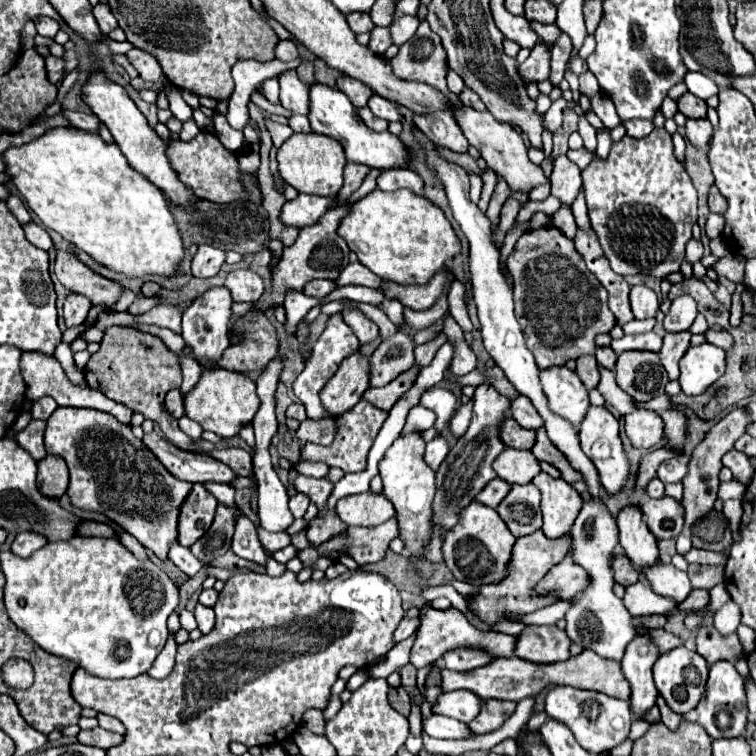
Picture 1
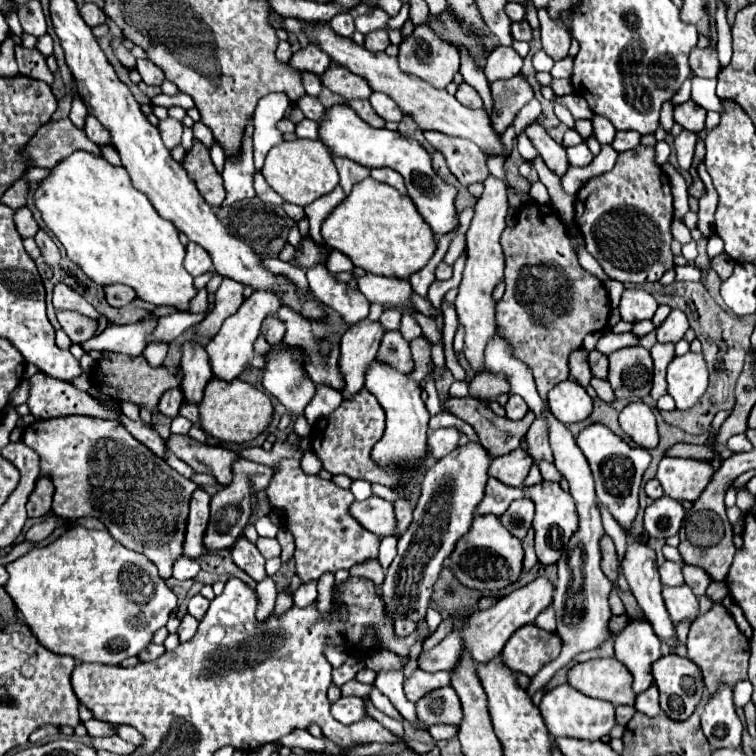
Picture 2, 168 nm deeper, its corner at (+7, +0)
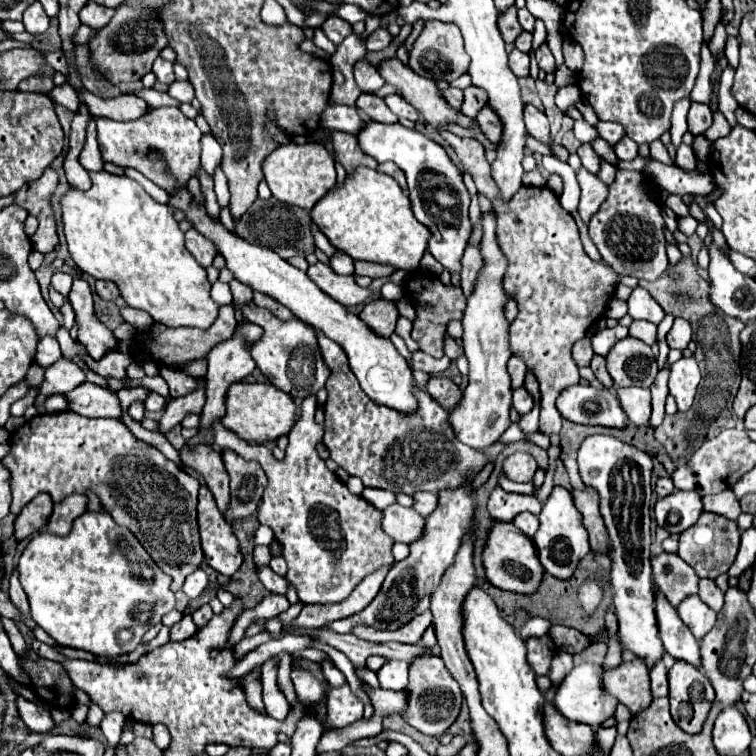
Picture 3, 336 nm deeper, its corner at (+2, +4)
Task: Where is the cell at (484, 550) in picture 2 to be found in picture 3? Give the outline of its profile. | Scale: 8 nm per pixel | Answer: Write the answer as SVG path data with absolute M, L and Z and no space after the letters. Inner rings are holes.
M492 522L492 528L488 530L486 544L482 550L482 564L486 580L500 588L510 592L534 592L542 580L544 568L540 568L540 560L536 556L534 542L526 538L512 522Z

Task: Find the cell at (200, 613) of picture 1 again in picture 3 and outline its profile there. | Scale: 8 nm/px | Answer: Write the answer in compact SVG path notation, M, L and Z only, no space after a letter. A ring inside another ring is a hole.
M186 614L178 624L174 624L174 626L170 628L170 638L172 638L172 640L186 640L186 638L194 636L196 630L198 630L198 628L196 628L192 616Z

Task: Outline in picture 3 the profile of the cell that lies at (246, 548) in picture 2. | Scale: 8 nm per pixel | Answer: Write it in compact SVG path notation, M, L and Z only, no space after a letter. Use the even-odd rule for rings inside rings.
M260 566L260 568L256 568L256 572L258 572L260 582L262 582L270 592L274 592L274 594L286 594L286 586L288 586L286 578L282 578L282 576L278 576L276 572L272 572L270 566Z

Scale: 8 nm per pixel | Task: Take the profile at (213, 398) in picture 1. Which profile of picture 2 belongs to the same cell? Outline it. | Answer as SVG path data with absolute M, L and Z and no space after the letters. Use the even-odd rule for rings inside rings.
M239 378L231 382L211 380L205 388L205 396L203 396L203 402L199 404L199 412L201 412L201 428L209 436L221 442L243 444L243 442L255 440L259 434L267 430L267 426L273 420L273 402L265 392L257 390L255 386Z

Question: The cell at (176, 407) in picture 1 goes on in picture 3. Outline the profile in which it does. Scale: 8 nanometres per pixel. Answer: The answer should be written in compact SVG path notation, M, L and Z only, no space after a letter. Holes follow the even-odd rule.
M160 364L160 376L168 382L170 386L170 396L172 398L180 398L186 396L188 392L192 392L196 388L196 378L186 376L180 370L172 370L172 368L164 368L164 364Z

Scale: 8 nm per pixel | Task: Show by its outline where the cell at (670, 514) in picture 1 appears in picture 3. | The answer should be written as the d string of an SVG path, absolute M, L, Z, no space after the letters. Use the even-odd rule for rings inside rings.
M674 490L670 496L664 496L654 506L654 516L658 526L672 534L680 534L690 528L702 512L702 498L696 492Z

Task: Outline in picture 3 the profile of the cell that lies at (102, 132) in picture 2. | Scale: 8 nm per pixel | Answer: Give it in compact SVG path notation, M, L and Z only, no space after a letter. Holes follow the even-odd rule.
M154 108L148 110L142 118L132 122L114 122L110 118L96 118L98 126L98 144L102 150L104 162L114 162L118 166L132 166L140 170L154 184L162 186L166 192L172 192L174 186L182 186L196 176L200 166L200 128L194 120L186 118L178 108ZM150 150L158 150L162 160L158 164L150 162L146 154ZM168 166L168 172L164 170Z

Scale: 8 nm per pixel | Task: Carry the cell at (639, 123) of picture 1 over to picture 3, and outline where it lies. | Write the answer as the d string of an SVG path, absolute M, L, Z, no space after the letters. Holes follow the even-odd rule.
M624 136L616 146L614 152L620 160L634 160L638 156L638 144L634 140L628 140L628 136Z

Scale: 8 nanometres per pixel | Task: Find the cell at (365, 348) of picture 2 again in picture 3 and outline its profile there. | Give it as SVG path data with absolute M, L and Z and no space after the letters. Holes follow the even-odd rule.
M372 300L360 312L360 320L364 320L364 324L368 324L368 328L372 328L372 332L376 332L378 336L388 338L394 332L398 320L396 304L388 300Z

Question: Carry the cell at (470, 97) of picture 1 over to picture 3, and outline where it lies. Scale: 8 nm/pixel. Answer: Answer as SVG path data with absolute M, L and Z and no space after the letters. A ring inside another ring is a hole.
M470 86L464 90L464 104L462 104L462 112L466 116L476 116L480 112L480 108L486 104L488 96L484 96L482 88Z

